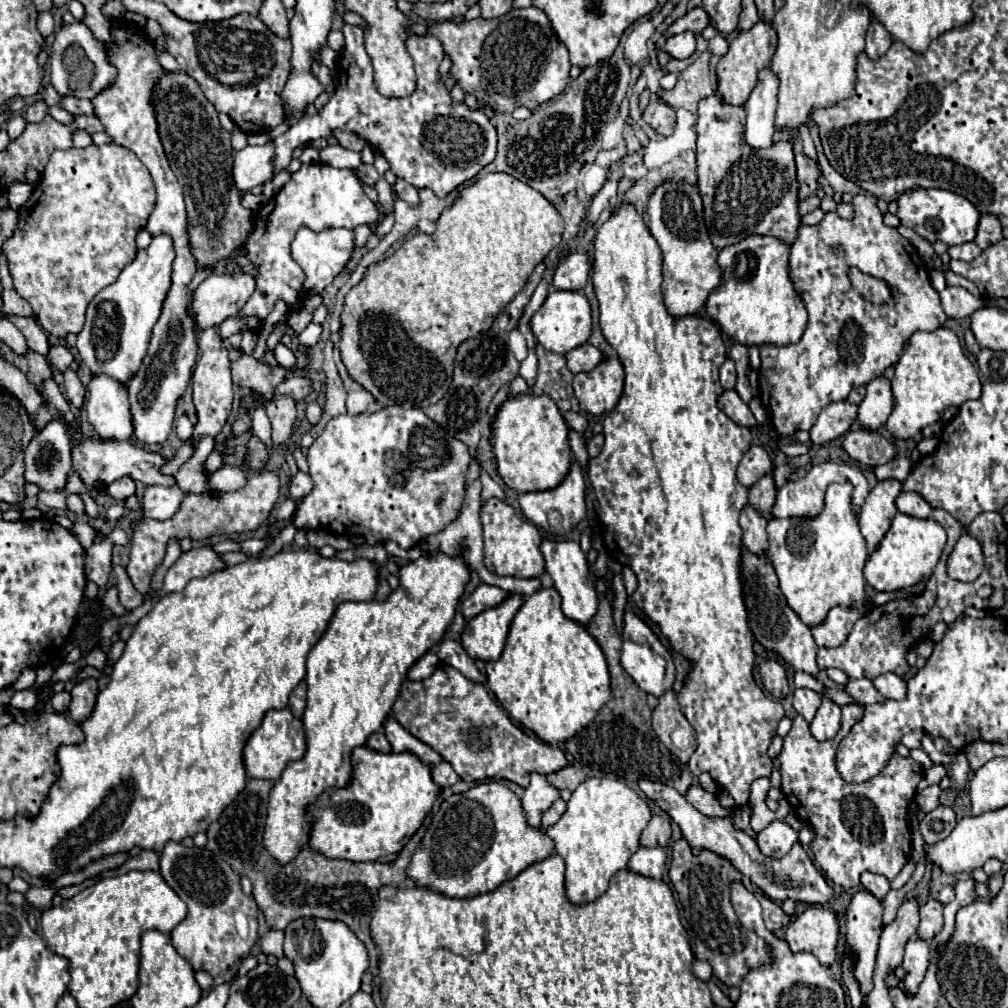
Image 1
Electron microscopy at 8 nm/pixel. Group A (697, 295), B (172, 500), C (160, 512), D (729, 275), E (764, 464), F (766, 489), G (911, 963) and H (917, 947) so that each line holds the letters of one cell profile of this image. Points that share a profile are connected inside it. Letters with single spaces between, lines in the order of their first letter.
A
B C
D
E
F
G H

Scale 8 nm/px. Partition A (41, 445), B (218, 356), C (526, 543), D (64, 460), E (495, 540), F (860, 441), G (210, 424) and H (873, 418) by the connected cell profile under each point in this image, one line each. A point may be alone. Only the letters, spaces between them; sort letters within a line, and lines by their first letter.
A D
B G
C E
F
H

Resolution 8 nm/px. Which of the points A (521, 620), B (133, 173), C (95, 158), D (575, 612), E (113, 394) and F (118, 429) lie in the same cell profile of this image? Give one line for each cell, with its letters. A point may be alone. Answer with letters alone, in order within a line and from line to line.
A
B C
D
E F

